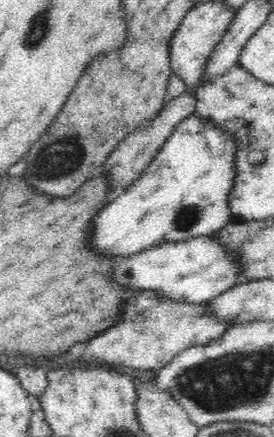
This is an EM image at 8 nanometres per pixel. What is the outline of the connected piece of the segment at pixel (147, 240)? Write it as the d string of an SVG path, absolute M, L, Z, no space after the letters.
M195 113L185 118L160 147L143 173L96 214L90 246L100 256L128 257L161 246L164 242L180 242L188 238L215 233L235 219L230 212L228 197L235 177L235 138L220 130L207 118Z

